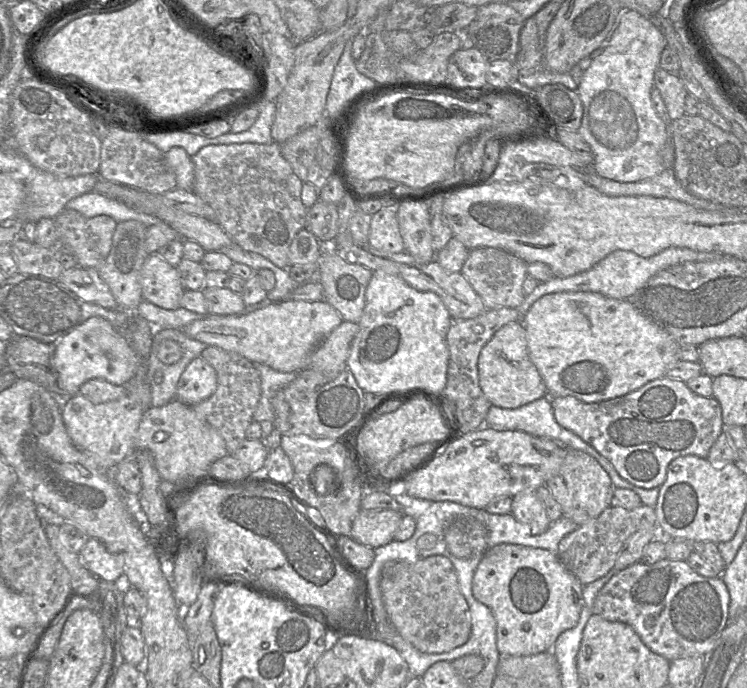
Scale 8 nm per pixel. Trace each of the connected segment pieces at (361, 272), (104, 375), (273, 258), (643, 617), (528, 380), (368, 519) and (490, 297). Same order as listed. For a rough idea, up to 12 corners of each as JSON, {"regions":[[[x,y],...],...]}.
{"regions":[[[321,244],[324,300],[358,324],[373,272]],[[91,317],[54,343],[50,367],[70,397],[90,379],[126,386],[130,341]],[[280,144],[209,145],[193,192],[246,251],[289,269],[303,183]],[[634,563],[592,607],[673,661],[728,625],[720,576]],[[522,322],[480,351],[491,405],[516,409],[548,396]],[[360,509],[350,536],[373,549],[394,540],[401,510]],[[498,248],[470,250],[461,273],[487,309],[524,301],[527,263]]]}

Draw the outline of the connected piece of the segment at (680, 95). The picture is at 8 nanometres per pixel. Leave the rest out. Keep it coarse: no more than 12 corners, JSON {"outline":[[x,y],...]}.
{"outline":[[658,68],[654,87],[669,120],[685,114],[688,92],[677,73]]}

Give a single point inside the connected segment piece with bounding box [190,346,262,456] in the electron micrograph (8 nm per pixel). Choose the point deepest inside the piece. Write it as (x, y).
(230, 409)

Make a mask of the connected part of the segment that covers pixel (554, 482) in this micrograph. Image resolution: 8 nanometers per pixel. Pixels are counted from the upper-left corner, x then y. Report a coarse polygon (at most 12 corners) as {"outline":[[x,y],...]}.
{"outline":[[570,447],[545,484],[578,526],[611,506],[615,488],[595,458]]}

